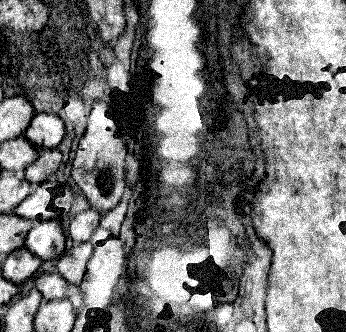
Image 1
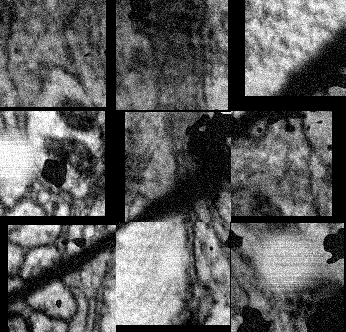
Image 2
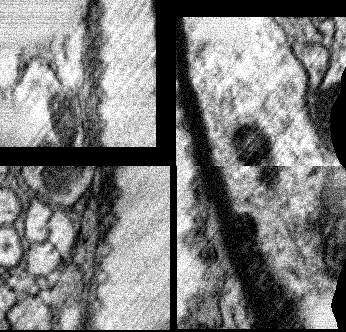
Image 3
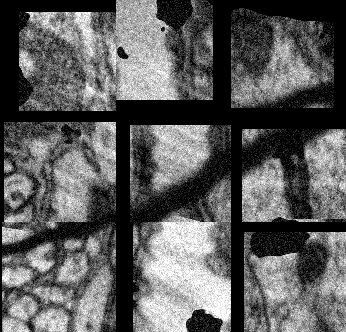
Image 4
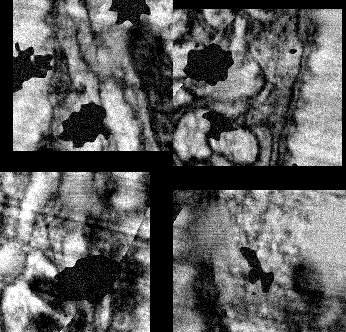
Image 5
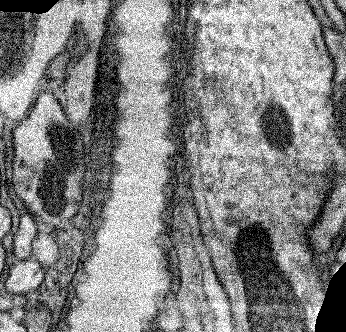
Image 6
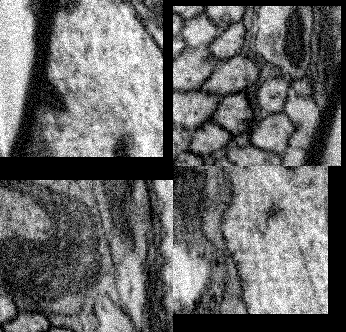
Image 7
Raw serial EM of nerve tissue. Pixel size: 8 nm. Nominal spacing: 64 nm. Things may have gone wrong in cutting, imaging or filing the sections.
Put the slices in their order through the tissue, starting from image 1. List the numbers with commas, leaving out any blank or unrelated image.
1, 7, 4, 3, 6, 5, 2

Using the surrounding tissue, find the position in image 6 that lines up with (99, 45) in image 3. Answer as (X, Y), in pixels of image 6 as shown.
(111, 92)

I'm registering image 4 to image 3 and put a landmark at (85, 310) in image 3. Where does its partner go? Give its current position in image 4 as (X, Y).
(104, 316)

